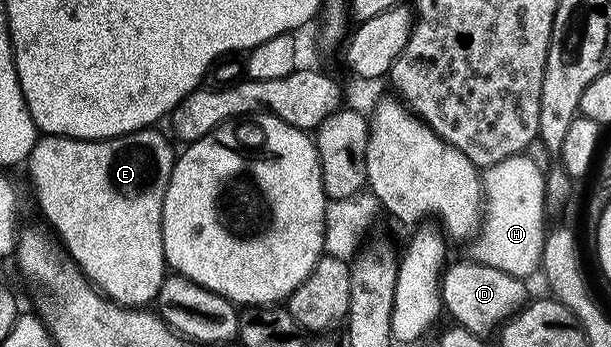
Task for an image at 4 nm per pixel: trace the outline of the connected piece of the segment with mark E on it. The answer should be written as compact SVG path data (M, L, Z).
M157 128L136 130L118 138L67 138L63 134L47 134L38 137L27 159L37 202L46 220L53 225L52 233L59 242L61 237L60 245L65 253L105 297L130 308L156 303L159 288L167 276L161 217L175 149L159 131Z

